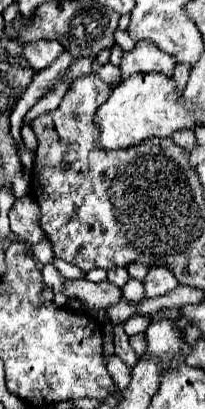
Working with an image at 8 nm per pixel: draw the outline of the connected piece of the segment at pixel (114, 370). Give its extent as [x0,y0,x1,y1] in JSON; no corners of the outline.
[107,354,132,393]

